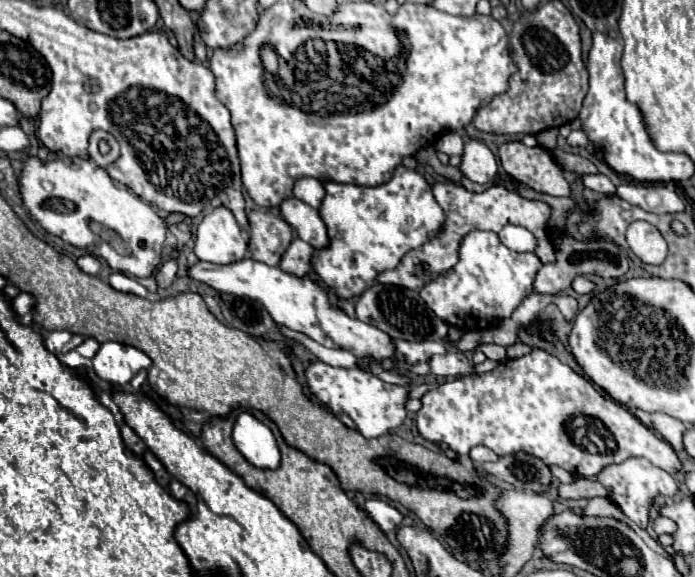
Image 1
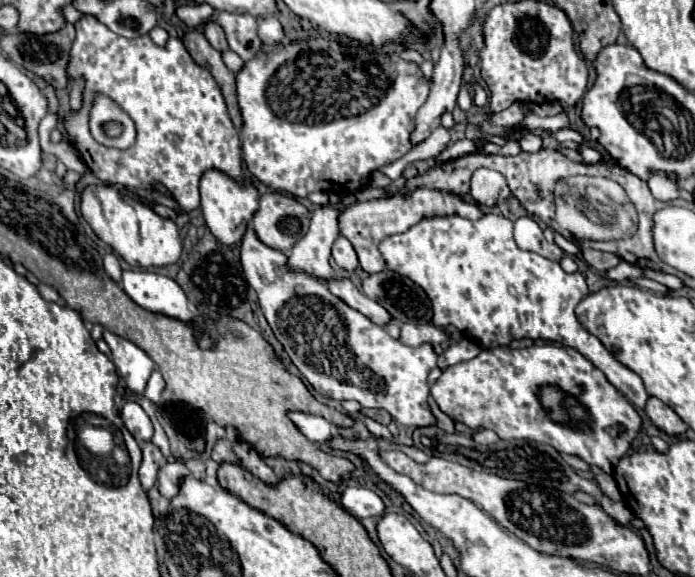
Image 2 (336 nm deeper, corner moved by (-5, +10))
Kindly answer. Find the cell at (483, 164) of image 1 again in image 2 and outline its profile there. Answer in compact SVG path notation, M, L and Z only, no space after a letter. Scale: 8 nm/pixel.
M478 168L470 180L470 196L476 204L494 208L510 196L510 190L502 174L488 168Z

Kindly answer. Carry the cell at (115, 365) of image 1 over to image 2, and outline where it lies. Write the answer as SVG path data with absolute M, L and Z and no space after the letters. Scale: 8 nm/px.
M104 330L104 340L112 350L112 362L126 382L128 390L134 394L144 394L146 382L154 370L154 362L150 360L150 356L130 340L108 330Z

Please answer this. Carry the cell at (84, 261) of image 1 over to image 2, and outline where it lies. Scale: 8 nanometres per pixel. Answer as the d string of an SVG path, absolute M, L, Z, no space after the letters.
M114 254L104 256L104 270L118 286L122 284L122 268L120 268L120 262L118 262L118 258Z

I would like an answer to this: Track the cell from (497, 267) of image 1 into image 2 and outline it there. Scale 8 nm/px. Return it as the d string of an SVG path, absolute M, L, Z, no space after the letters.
M458 214L430 216L402 234L384 238L378 250L388 270L404 274L424 288L432 302L434 326L446 328L452 324L482 348L508 346L520 338L560 342L578 350L602 370L608 382L636 408L646 406L646 398L650 396L644 390L642 378L622 366L574 314L576 304L588 296L584 276L580 272L568 274L558 262L520 250L508 218L500 214L484 214L480 220L468 220Z

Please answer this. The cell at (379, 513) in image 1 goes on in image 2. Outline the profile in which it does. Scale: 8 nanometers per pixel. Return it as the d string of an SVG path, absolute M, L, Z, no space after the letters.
M346 488L342 492L340 504L346 512L350 512L356 518L368 518L368 516L382 516L384 504L378 494L374 494L368 488Z

